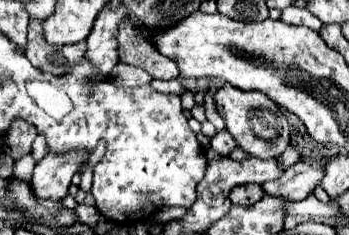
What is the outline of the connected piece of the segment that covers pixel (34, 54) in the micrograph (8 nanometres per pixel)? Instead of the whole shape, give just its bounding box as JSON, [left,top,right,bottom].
[26,19,72,75]

